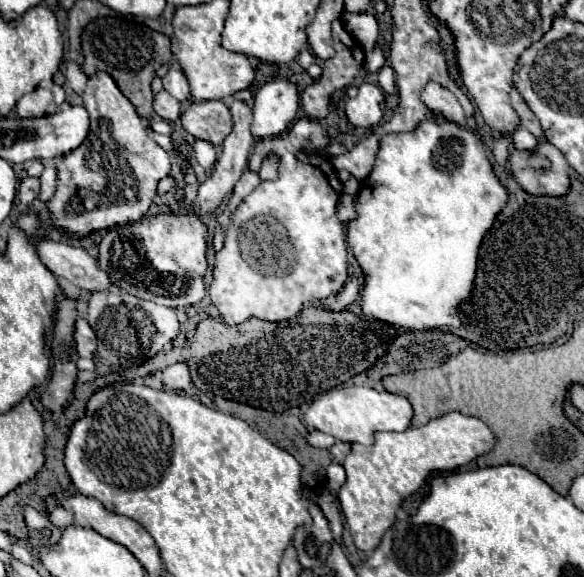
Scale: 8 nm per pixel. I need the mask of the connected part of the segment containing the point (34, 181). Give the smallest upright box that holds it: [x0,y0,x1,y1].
[19,178,39,206]

